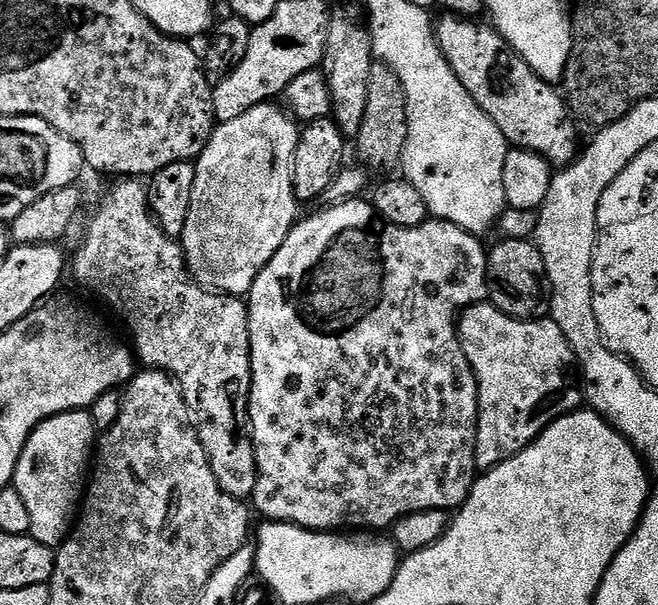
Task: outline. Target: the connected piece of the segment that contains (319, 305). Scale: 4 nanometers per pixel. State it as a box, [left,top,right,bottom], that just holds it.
[246,198,488,532]

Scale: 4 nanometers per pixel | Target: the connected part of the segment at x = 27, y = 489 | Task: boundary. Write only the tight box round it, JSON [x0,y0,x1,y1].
[14,411,97,548]

